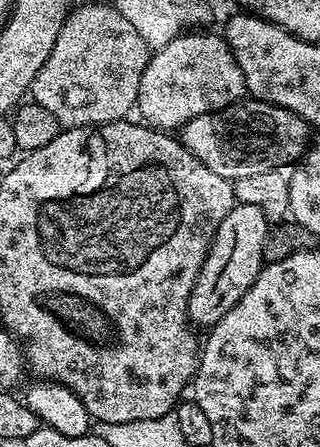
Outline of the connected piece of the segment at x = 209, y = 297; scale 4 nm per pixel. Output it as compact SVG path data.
M255 204L233 205L223 224L219 224L211 248L203 260L203 268L191 288L190 323L211 328L223 320L223 316L227 316L235 304L239 304L243 292L255 284L261 267L266 265L270 233L271 223L263 216L263 212L259 212L259 208L255 208Z

